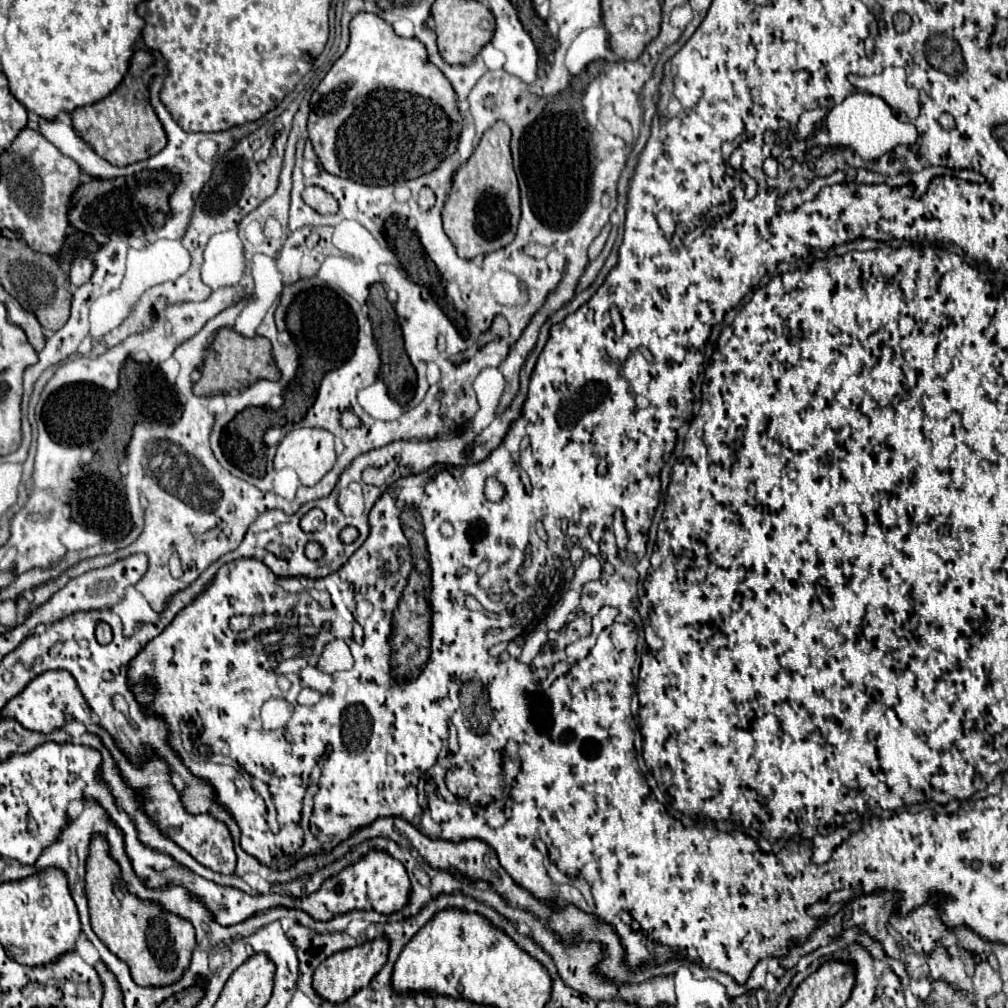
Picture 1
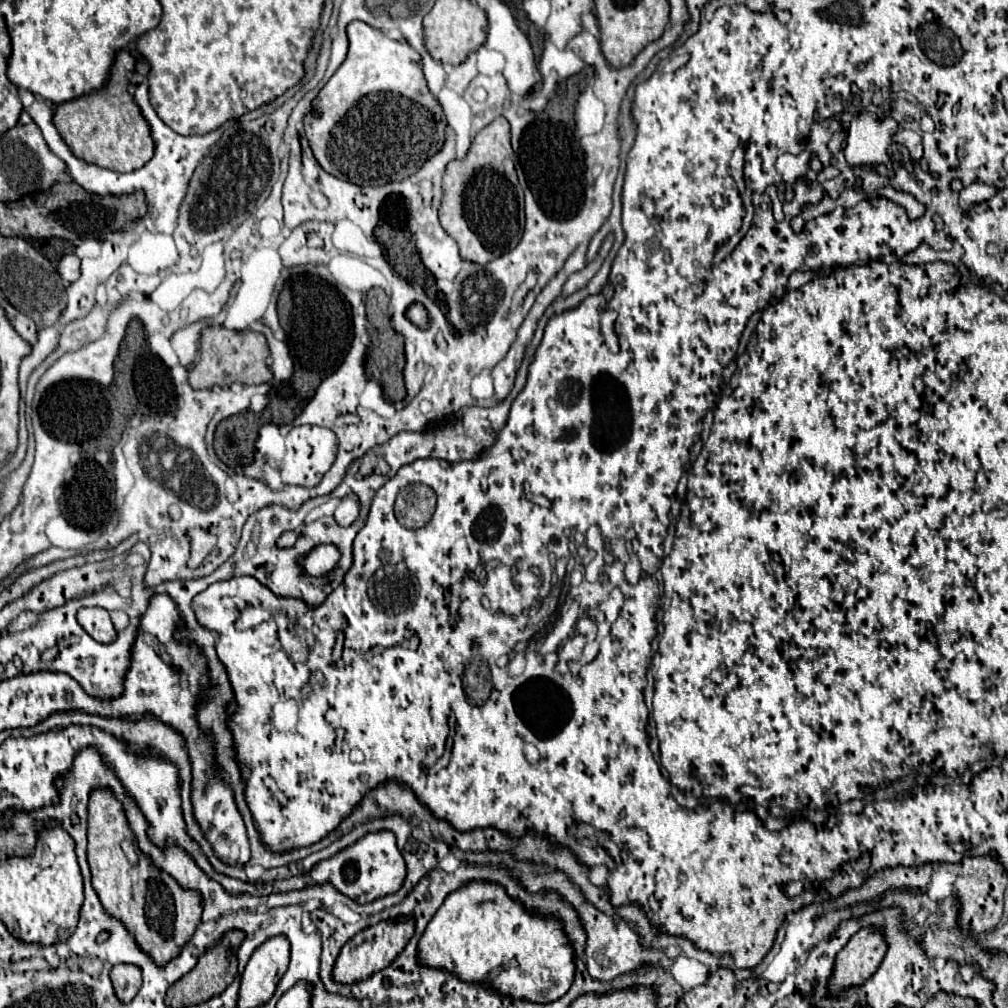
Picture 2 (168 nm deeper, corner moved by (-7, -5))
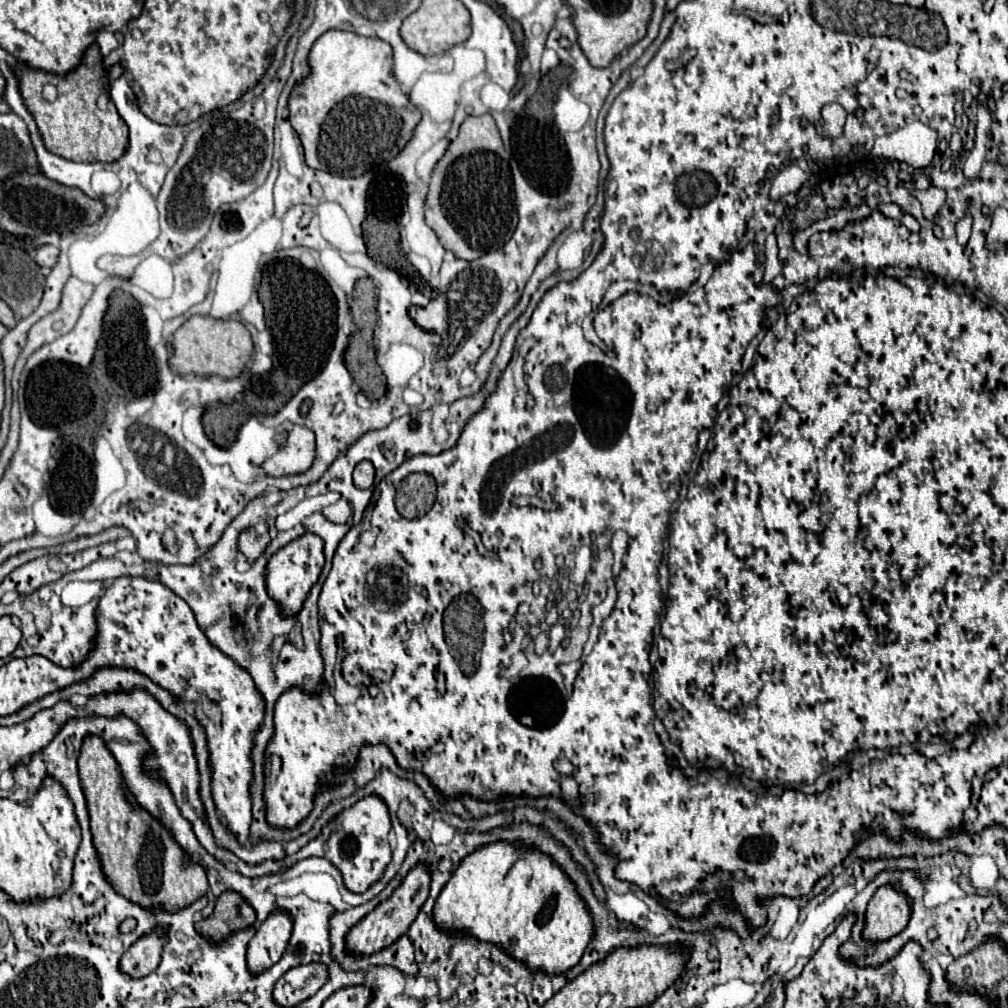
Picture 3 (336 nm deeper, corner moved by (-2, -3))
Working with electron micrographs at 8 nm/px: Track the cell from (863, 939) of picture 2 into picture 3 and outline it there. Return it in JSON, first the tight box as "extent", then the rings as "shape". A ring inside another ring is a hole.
{"extent":[862,885,908,941],"shape":[[[890,885],[880,887],[868,903],[862,937],[866,941],[886,941],[906,927],[908,917],[908,899]]]}

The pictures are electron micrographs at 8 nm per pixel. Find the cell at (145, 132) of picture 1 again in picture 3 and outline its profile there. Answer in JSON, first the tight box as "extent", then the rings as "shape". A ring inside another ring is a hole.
{"extent":[20,43,128,163],"shape":[[[98,43],[90,45],[80,67],[76,71],[64,75],[64,77],[56,77],[56,75],[44,73],[44,71],[28,69],[24,65],[20,65],[20,69],[22,69],[20,91],[22,91],[24,103],[36,119],[48,151],[52,151],[64,159],[82,161],[82,163],[94,163],[94,161],[114,163],[126,153],[126,149],[128,149],[128,125],[126,125],[126,121],[122,121],[122,117],[114,109],[114,105],[108,107],[106,111],[96,107],[98,95],[108,91],[108,83],[106,83],[108,73],[106,73],[104,57],[100,53]],[[46,83],[52,83],[58,87],[58,97],[52,103],[42,99],[42,87]]]}

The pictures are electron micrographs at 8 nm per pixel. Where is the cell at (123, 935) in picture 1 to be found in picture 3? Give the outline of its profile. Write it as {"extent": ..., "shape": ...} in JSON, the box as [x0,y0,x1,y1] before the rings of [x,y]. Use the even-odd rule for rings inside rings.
{"extent":[78,735,208,913],"shape":[[[88,735],[84,739],[78,769],[90,815],[92,841],[98,859],[102,861],[102,873],[110,885],[114,885],[114,891],[128,901],[142,905],[142,909],[166,909],[168,913],[176,913],[204,897],[208,889],[204,869],[186,863],[184,851],[174,843],[162,823],[138,807],[120,777],[114,757],[100,737]]]}

